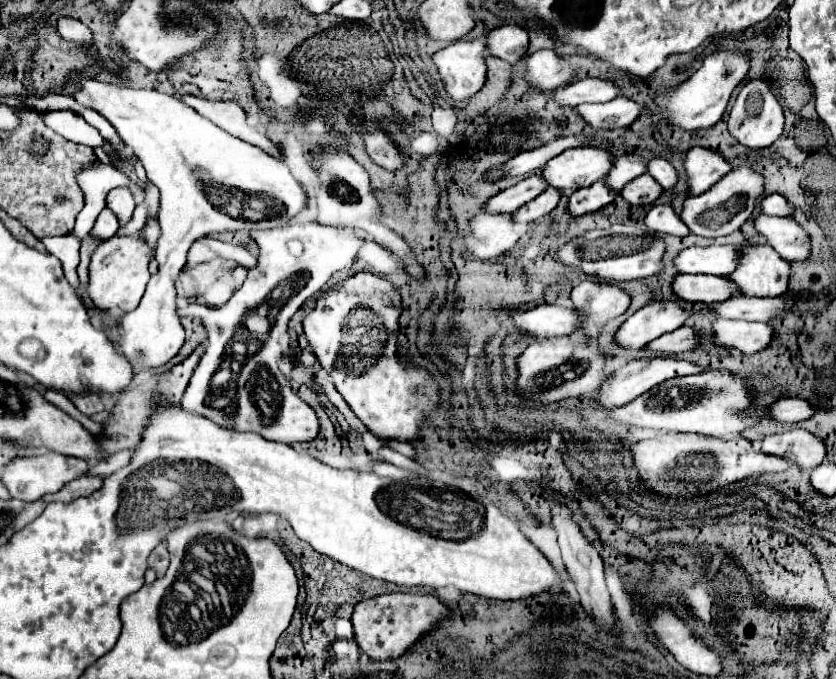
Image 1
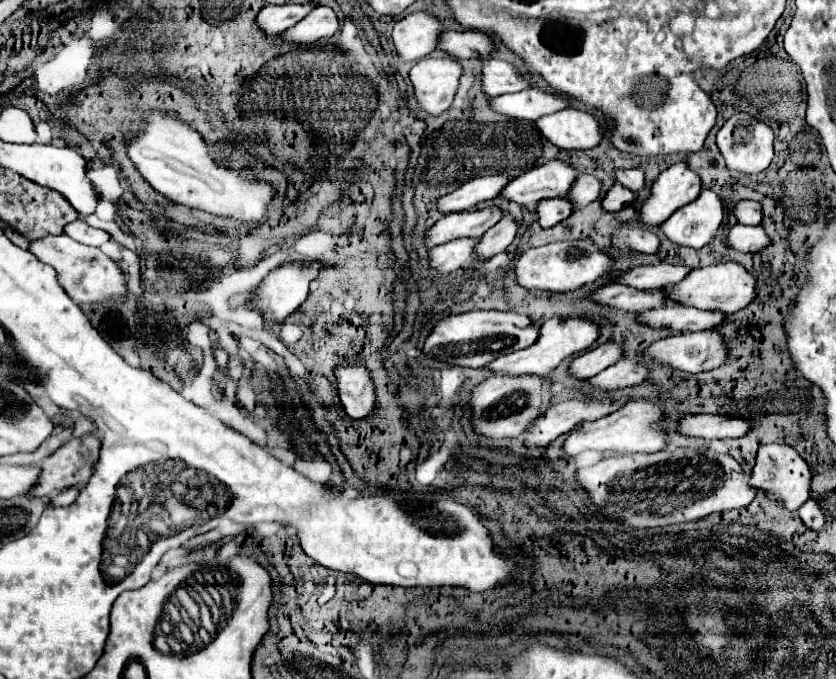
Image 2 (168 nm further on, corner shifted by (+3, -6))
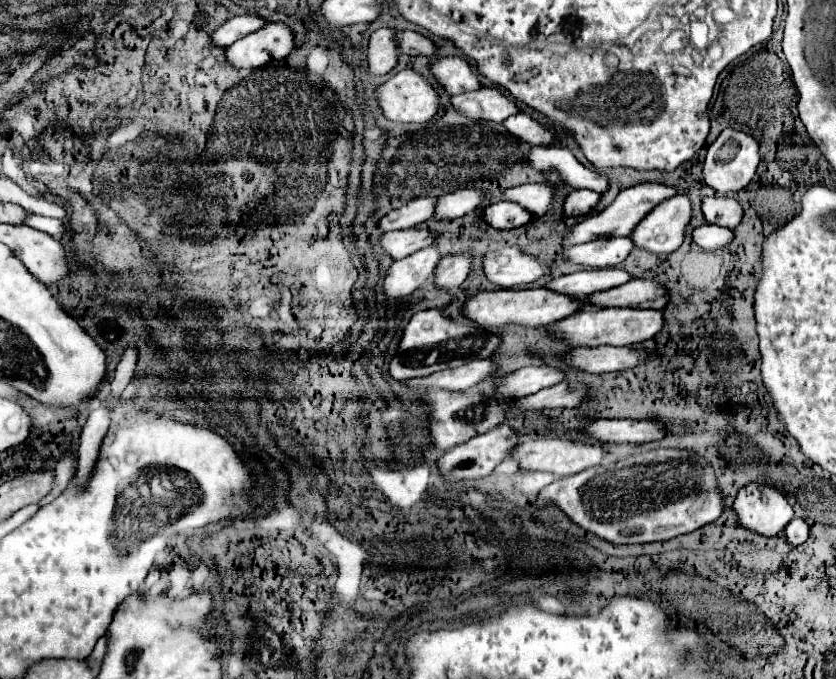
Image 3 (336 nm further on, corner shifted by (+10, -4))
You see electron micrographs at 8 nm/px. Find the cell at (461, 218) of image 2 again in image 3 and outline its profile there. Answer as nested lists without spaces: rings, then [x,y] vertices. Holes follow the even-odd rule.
[[[407,228],[407,230],[395,230],[395,232],[383,234],[383,238],[379,240],[379,246],[393,260],[401,260],[401,258],[413,254],[415,250],[431,246],[435,242],[435,238],[437,238],[437,234],[431,230]]]

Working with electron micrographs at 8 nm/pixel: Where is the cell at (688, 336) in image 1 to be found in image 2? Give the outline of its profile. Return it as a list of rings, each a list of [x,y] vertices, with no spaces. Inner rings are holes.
[[[622,358],[616,364],[602,370],[600,374],[596,374],[592,378],[592,384],[602,390],[618,390],[618,388],[626,388],[626,386],[644,382],[648,378],[648,374],[650,374],[648,362]]]

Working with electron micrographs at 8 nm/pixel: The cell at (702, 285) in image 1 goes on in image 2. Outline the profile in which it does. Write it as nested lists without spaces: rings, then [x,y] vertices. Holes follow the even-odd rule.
[[[608,284],[596,290],[592,298],[604,304],[610,304],[614,308],[620,308],[620,310],[630,310],[630,312],[646,312],[652,308],[662,308],[670,302],[666,294],[662,292],[662,288],[660,290],[658,288],[638,290],[638,288],[624,286],[624,284]]]

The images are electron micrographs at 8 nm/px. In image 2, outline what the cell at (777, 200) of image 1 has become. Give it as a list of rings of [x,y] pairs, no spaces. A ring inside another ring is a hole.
[[[742,200],[736,206],[736,218],[740,224],[762,224],[764,214],[762,214],[762,204],[754,200]]]

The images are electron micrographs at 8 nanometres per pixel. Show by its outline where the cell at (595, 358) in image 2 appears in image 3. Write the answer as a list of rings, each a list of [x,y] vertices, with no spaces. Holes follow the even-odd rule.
[[[541,366],[541,368],[521,368],[515,370],[511,374],[505,374],[497,380],[497,394],[503,400],[513,400],[513,398],[521,398],[521,396],[529,396],[535,394],[543,388],[549,388],[553,384],[559,384],[565,378],[565,370],[563,368],[555,368],[555,366]]]

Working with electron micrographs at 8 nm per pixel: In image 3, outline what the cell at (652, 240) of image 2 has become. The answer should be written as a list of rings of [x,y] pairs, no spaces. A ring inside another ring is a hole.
[[[601,238],[595,242],[567,248],[563,258],[567,262],[599,270],[599,268],[613,268],[621,264],[631,250],[633,250],[631,238]]]

